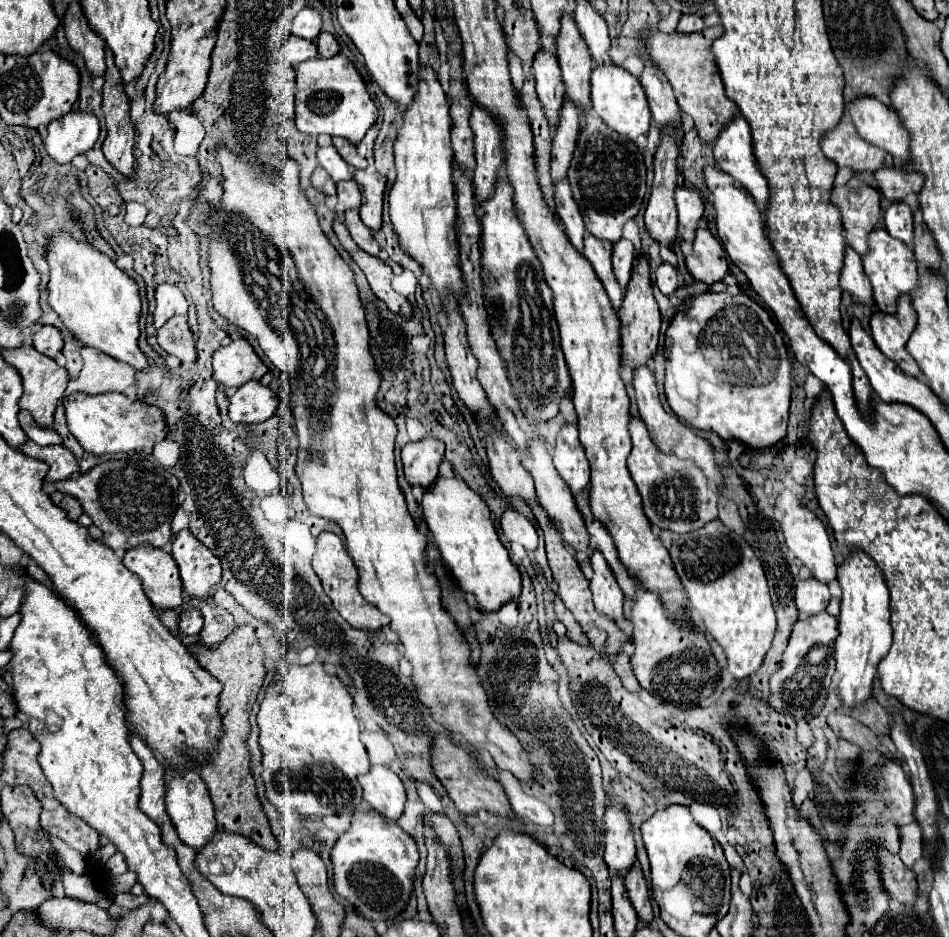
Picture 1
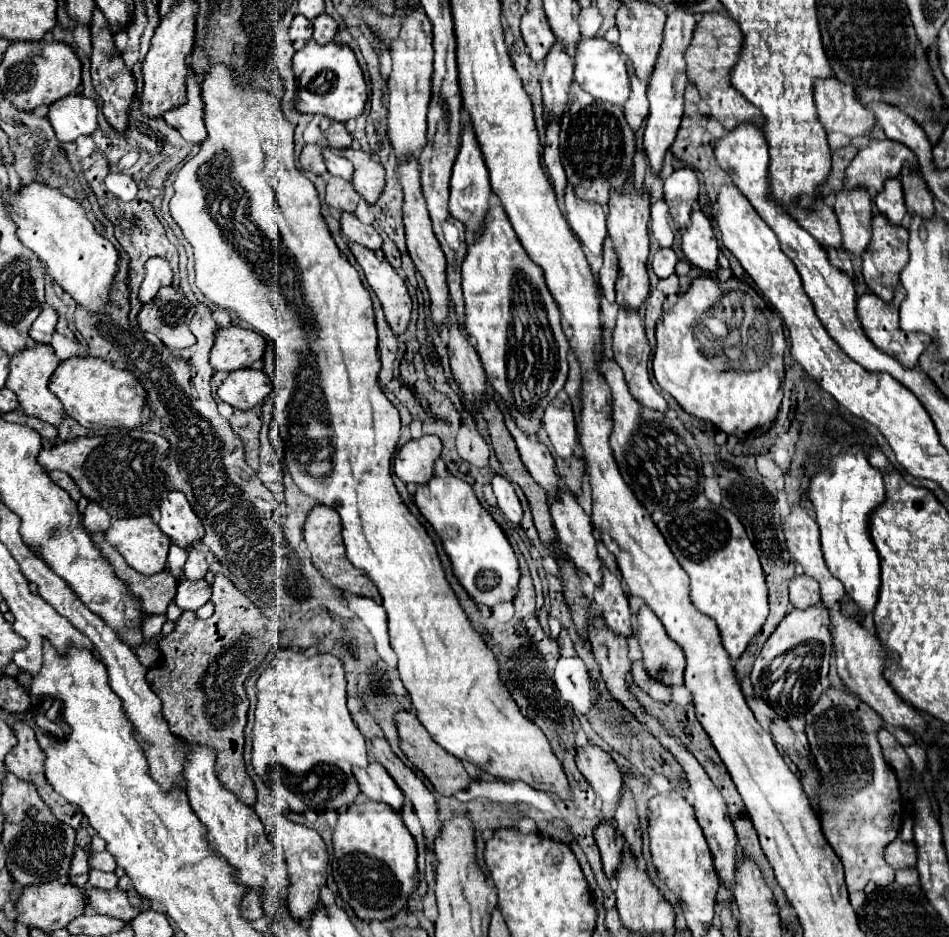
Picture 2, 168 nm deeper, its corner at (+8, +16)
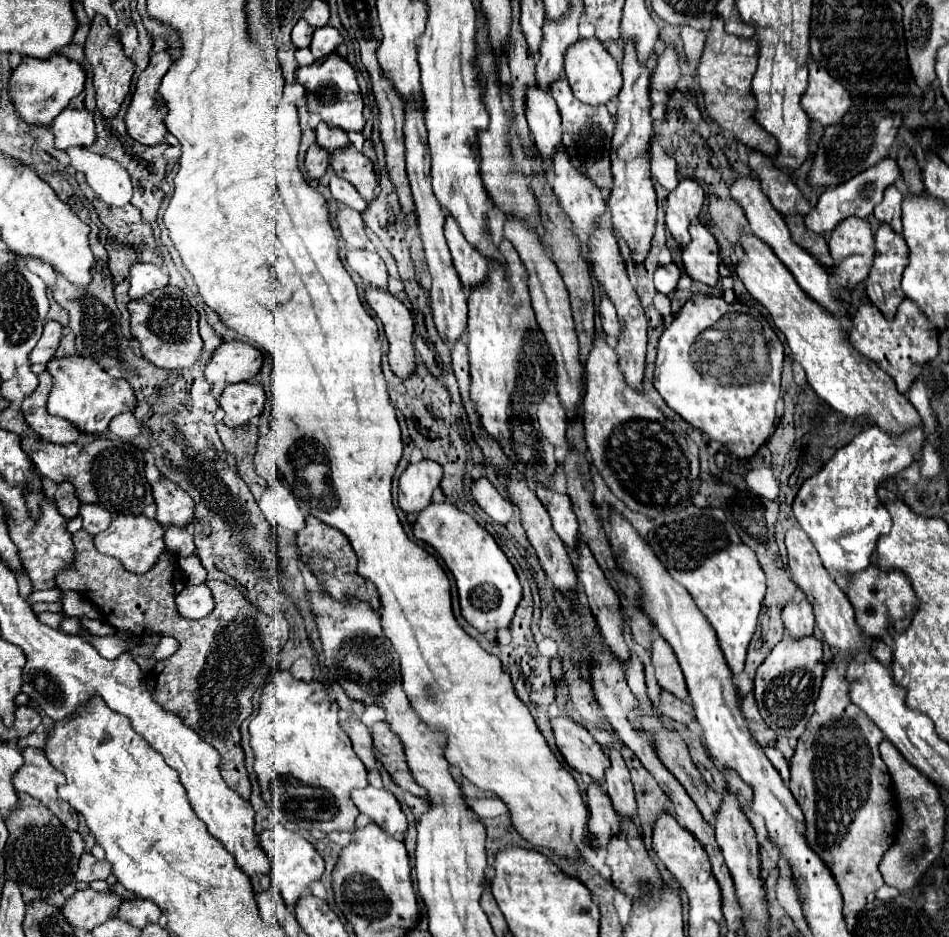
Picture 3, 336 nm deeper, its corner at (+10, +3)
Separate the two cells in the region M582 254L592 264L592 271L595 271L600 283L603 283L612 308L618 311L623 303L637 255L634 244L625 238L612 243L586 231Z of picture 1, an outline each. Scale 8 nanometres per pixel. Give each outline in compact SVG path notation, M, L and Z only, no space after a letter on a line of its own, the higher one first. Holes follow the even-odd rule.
M588 231L583 236L582 254L587 257L588 263L592 264L592 271L595 271L600 283L603 283L612 308L618 311L623 303L625 290L621 289L612 270L612 249L613 243L609 240L599 239Z
M621 238L613 243L612 270L616 280L621 285L621 289L627 288L636 255L635 246L629 240Z

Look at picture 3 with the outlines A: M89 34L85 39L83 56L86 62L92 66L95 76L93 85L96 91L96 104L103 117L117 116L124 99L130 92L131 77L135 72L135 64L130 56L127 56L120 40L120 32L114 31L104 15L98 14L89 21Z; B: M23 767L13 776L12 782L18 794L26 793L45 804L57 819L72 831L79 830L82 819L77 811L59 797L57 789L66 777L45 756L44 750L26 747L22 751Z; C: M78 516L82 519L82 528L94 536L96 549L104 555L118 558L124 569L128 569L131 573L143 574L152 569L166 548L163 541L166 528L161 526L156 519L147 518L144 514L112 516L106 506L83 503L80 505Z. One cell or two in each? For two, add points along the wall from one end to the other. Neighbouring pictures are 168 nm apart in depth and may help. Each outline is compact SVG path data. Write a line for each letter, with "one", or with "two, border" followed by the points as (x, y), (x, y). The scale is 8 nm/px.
A: one
B: one
C: two, border (112, 516), (105, 528), (93, 535)

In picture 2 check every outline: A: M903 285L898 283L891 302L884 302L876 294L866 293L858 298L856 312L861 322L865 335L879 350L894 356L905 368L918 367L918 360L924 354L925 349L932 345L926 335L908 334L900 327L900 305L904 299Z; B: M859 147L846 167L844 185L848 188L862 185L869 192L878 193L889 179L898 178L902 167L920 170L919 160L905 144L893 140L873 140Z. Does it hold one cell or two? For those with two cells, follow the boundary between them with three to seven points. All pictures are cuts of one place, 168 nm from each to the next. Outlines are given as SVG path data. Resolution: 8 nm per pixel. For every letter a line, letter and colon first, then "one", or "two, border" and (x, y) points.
A: one
B: one

